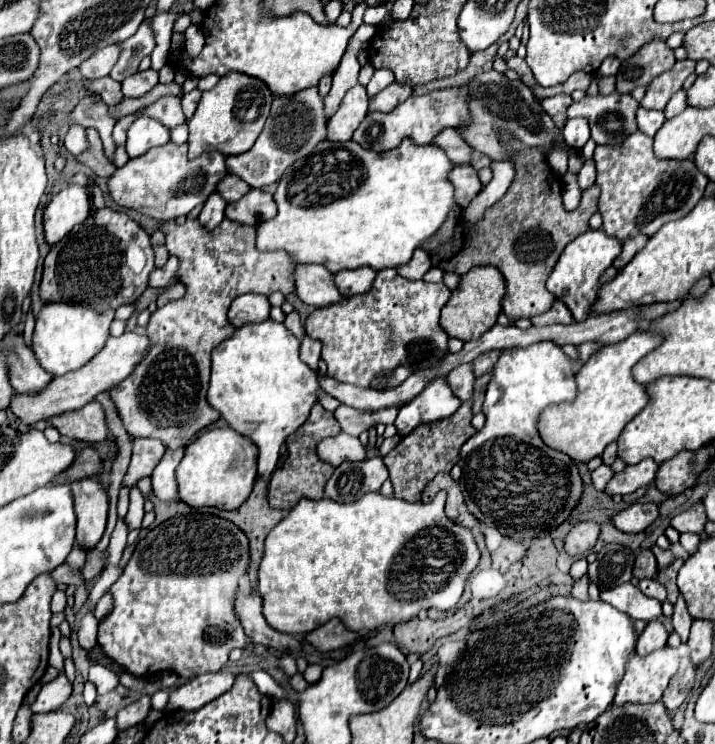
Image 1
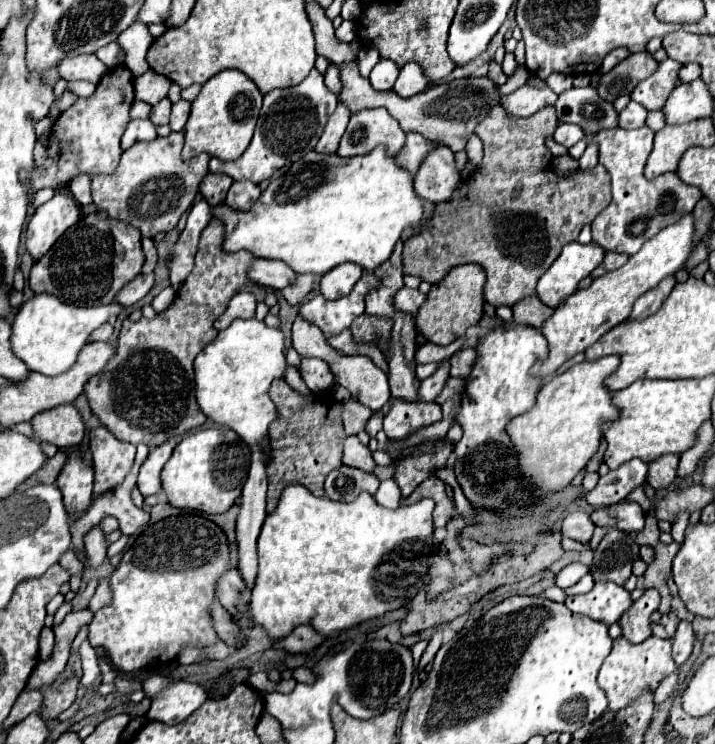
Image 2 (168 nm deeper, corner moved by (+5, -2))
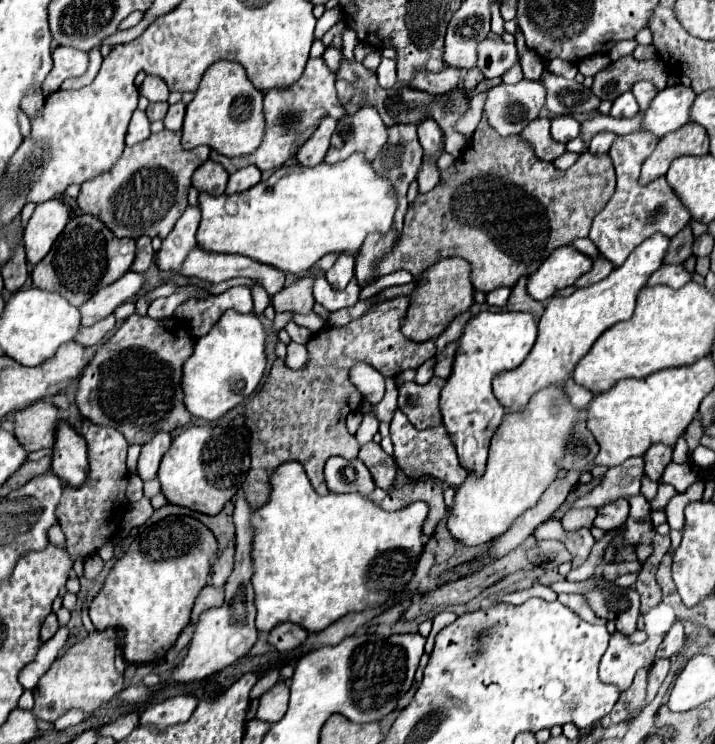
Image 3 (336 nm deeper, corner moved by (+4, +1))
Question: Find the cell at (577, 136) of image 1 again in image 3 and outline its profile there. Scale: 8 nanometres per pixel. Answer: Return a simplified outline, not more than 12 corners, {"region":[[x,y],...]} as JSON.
{"region":[[573,116],[551,120],[553,140],[563,144],[577,138],[581,124]]}

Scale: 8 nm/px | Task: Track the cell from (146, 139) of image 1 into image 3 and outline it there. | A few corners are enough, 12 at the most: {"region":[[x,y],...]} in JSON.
{"region":[[141,110],[133,112],[125,144],[149,138],[149,120]]}

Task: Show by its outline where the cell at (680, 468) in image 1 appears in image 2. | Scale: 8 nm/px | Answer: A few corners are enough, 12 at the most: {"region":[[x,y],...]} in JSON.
{"region":[[662,455],[648,467],[646,481],[666,489],[676,479],[680,455]]}

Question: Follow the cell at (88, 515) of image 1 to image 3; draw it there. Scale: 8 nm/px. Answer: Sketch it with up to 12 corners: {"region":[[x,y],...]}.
{"region":[[55,426],[51,470],[71,486],[87,476],[87,444]]}

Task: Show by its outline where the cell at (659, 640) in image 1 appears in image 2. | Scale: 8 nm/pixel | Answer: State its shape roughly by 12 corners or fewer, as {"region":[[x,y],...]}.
{"region":[[648,589],[620,619],[622,635],[638,645],[652,635],[650,615],[660,605]]}

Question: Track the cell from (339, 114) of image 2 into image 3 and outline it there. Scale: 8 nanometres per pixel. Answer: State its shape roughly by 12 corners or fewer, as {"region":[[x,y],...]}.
{"region":[[335,118],[321,120],[295,154],[303,166],[317,166],[329,150]]}

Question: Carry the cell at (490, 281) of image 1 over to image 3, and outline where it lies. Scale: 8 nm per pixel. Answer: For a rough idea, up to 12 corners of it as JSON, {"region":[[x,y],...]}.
{"region":[[445,258],[417,276],[401,332],[437,338],[473,304],[471,268]]}

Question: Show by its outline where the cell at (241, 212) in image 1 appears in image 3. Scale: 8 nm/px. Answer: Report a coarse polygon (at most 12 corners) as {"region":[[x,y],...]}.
{"region":[[245,166],[229,176],[227,194],[253,188],[261,180],[257,166]]}

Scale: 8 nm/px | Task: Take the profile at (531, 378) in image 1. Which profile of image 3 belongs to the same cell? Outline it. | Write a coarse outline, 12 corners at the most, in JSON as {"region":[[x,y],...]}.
{"region":[[479,312],[439,410],[461,466],[481,474],[505,408],[491,380],[533,348],[529,312]]}

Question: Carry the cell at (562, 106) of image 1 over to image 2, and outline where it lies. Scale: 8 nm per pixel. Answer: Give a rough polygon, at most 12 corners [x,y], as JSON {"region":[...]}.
{"region":[[528,85],[504,95],[512,117],[530,117],[554,105],[558,95]]}

